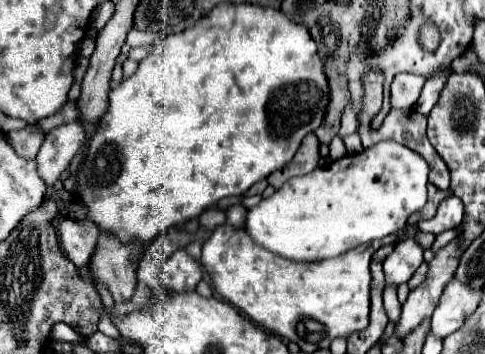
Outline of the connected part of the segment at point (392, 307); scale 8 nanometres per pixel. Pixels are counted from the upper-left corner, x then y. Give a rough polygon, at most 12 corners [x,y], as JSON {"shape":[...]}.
{"shape":[[396,288],[384,290],[384,308],[390,322],[400,322],[402,306]]}

